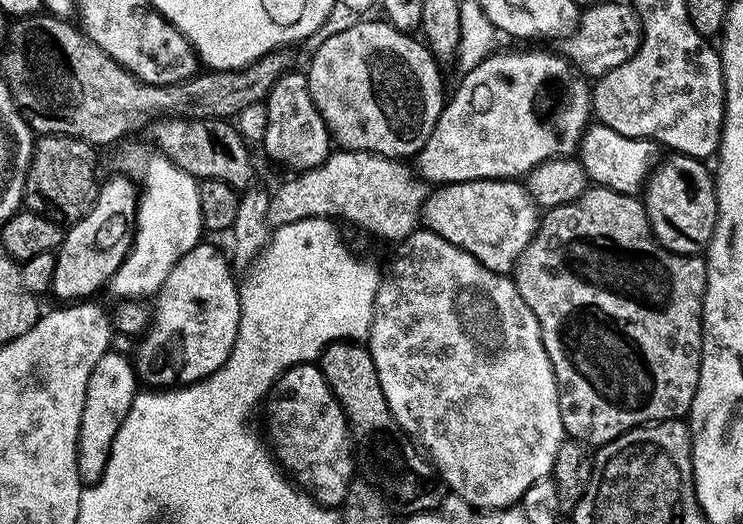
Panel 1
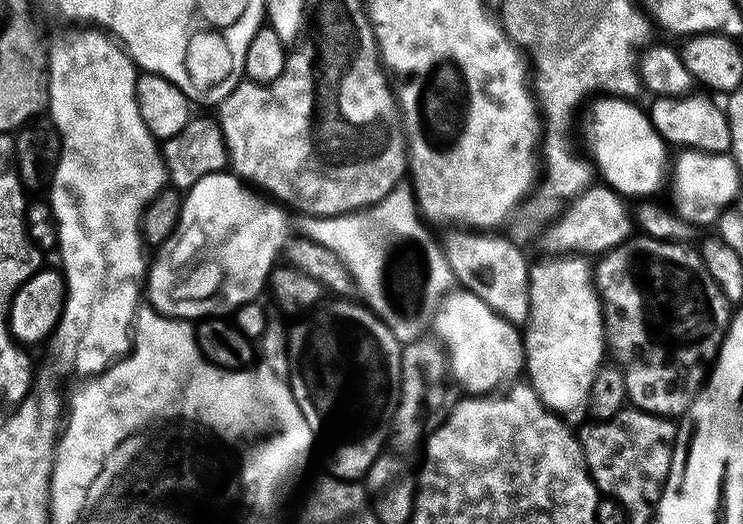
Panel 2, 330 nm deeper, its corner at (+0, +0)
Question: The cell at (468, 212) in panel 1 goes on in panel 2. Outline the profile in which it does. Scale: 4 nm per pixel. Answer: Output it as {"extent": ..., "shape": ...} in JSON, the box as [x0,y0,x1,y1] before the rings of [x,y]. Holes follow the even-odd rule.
{"extent":[542,186,634,254],"shape":[[[593,186],[576,197],[565,207],[564,211],[544,229],[542,233],[542,245],[548,254],[603,254],[612,248],[617,248],[624,240],[629,239],[634,232],[634,216],[627,208],[625,197],[607,186]]]}

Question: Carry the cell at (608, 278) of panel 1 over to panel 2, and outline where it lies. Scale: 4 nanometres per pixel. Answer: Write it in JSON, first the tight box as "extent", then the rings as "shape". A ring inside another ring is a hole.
{"extent":[594,234,718,417],"shape":[[[636,234],[617,248],[603,253],[597,260],[600,261],[595,261],[594,279],[604,306],[606,348],[614,363],[624,372],[629,401],[643,412],[652,412],[656,416],[683,417],[696,397],[701,395],[706,369],[718,348],[716,320],[712,317],[712,304],[708,301],[709,285],[701,253],[697,249],[695,252],[692,246],[671,244]],[[668,334],[678,336],[678,342],[674,344],[672,338],[668,342]]]}

